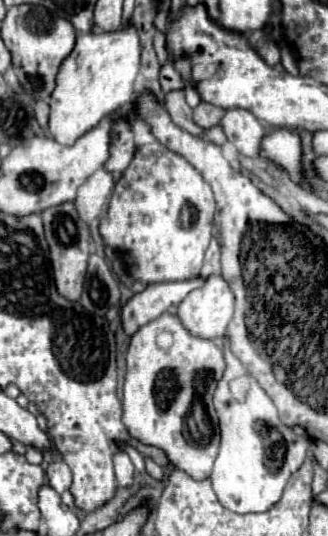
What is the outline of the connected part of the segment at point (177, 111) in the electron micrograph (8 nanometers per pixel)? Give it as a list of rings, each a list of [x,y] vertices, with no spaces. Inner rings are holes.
[[[171,90],[171,92],[167,94],[167,98],[165,98],[165,110],[169,112],[171,120],[173,120],[179,128],[183,128],[183,130],[187,130],[189,134],[195,134],[195,136],[201,136],[201,134],[203,134],[203,130],[193,122],[191,108],[189,108],[187,102],[185,102],[183,90]]]

